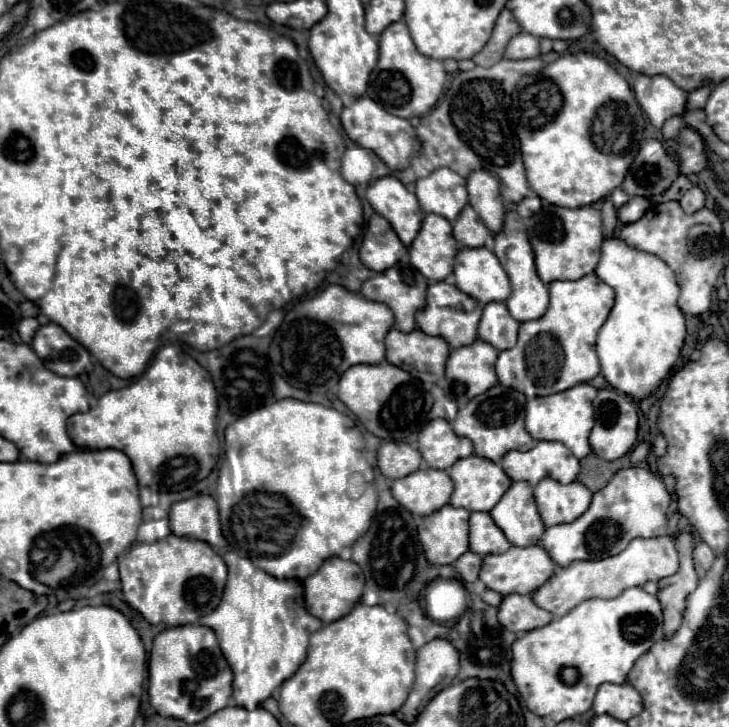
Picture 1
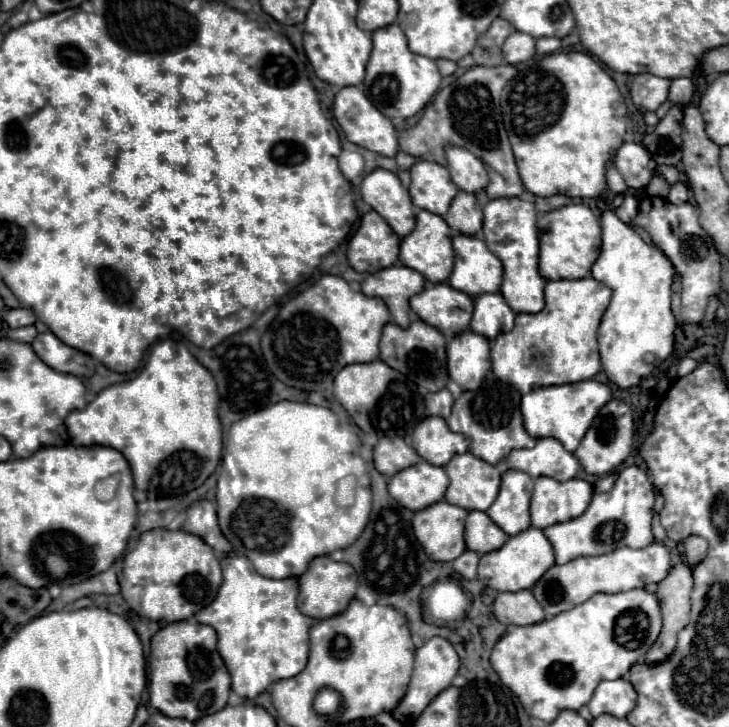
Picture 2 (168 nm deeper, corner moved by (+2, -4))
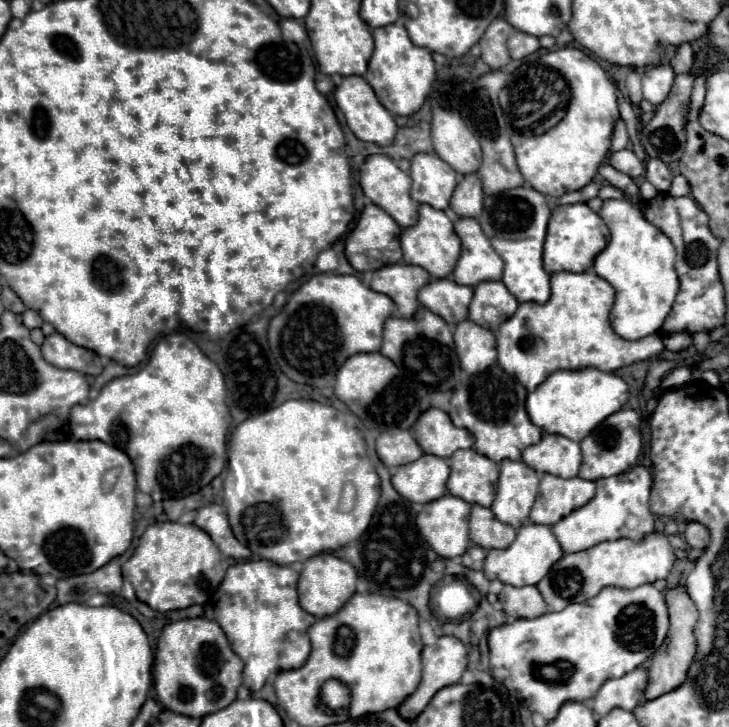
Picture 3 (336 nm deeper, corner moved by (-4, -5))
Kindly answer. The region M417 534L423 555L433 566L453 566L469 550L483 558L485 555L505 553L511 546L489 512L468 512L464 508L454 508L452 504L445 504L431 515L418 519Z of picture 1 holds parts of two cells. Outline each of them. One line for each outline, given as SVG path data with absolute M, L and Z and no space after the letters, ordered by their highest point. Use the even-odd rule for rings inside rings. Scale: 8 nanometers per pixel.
M445 504L431 515L418 519L417 534L423 547L423 555L433 566L453 566L453 563L469 551L469 520L471 512Z
M471 512L469 550L483 558L485 555L505 553L510 546L504 532L497 527L489 512Z

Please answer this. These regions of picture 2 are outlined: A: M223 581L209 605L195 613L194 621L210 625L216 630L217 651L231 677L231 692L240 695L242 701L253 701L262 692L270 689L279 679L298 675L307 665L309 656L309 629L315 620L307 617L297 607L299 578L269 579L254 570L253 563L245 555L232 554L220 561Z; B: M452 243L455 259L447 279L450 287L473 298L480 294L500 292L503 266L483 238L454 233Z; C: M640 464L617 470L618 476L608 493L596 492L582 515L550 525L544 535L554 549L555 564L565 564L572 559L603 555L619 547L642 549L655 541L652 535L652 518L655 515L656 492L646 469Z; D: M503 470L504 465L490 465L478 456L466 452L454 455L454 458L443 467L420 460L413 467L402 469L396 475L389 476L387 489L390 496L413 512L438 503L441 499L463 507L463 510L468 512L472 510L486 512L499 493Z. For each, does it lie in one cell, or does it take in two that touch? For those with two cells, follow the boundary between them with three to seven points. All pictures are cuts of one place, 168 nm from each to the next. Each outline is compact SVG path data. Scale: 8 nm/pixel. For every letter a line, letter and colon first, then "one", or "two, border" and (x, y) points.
A: one
B: one
C: one
D: two, border (443, 467), (448, 480), (443, 494), (444, 498)

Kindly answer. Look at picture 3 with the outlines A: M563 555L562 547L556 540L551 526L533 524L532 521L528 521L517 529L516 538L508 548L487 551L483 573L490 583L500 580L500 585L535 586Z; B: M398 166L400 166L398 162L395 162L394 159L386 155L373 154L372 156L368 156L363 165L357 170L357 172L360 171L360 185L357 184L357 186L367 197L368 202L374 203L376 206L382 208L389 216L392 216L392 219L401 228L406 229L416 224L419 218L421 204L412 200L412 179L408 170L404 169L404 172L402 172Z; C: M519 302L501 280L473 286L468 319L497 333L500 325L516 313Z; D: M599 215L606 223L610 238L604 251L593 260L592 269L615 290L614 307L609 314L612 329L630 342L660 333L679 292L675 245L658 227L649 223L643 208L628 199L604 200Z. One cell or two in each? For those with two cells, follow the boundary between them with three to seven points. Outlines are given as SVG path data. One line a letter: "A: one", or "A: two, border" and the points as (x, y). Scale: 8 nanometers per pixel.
A: one
B: one
C: one
D: one

